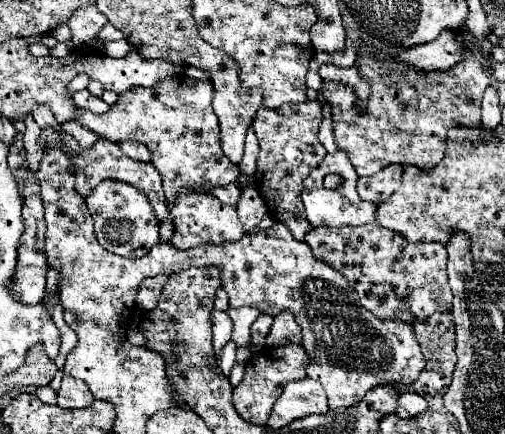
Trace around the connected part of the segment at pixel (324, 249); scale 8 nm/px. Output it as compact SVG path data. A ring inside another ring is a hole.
M369 223L361 227L311 229L305 235L313 257L337 269L357 291L361 305L381 319L399 319L413 325L413 319L429 319L435 311L451 309L451 289L447 269L443 265L445 245L441 243L409 243L405 237Z

